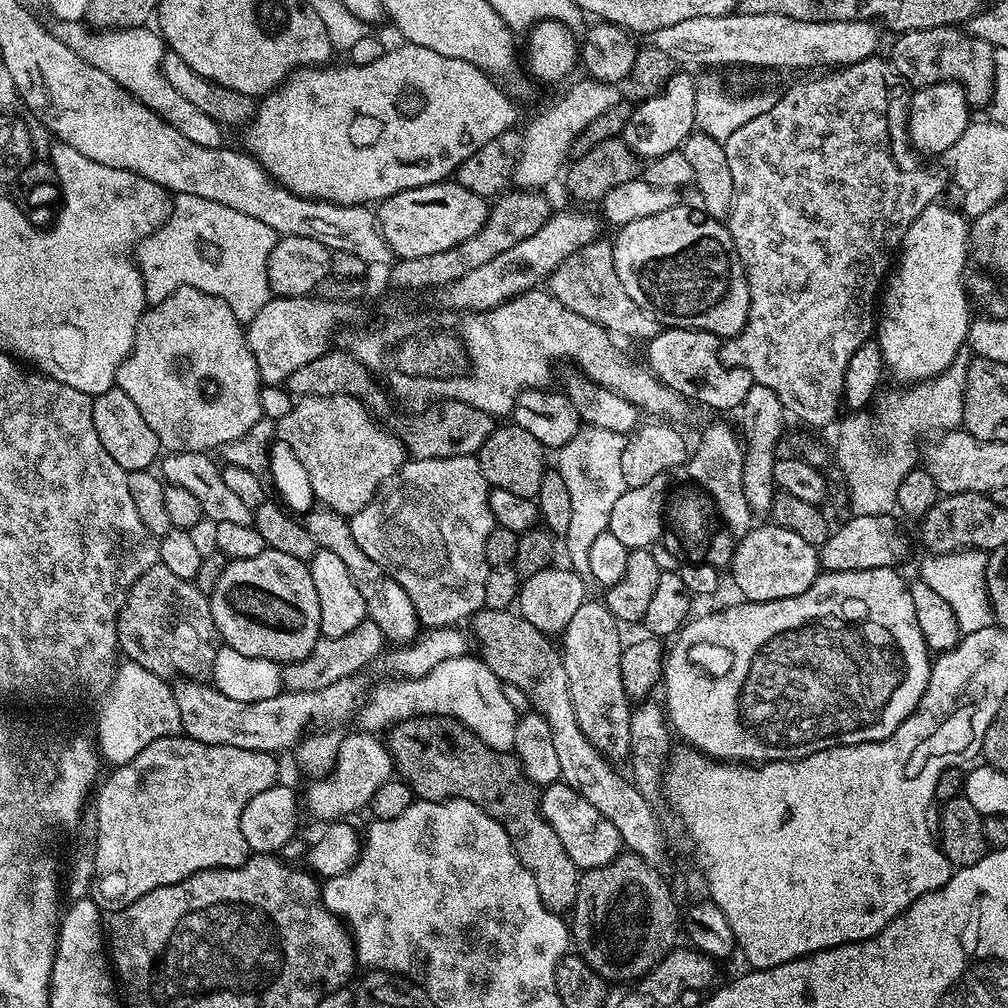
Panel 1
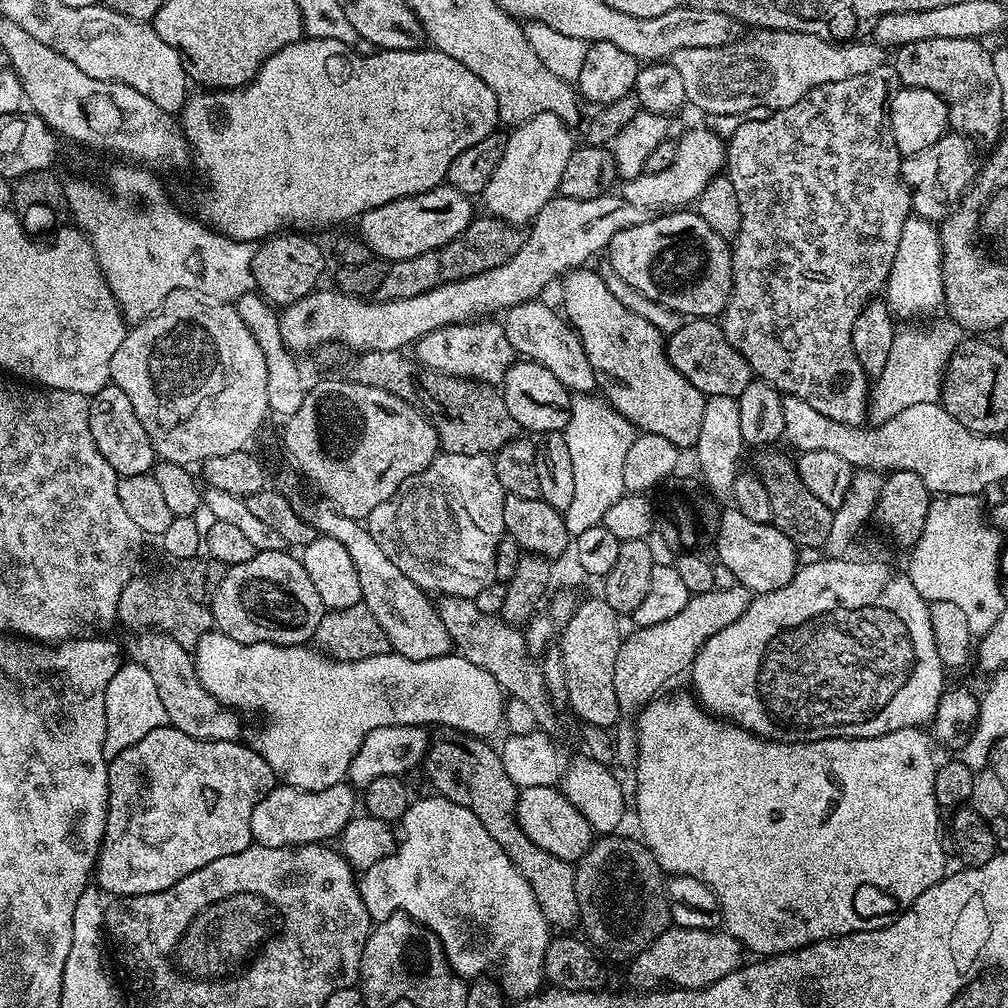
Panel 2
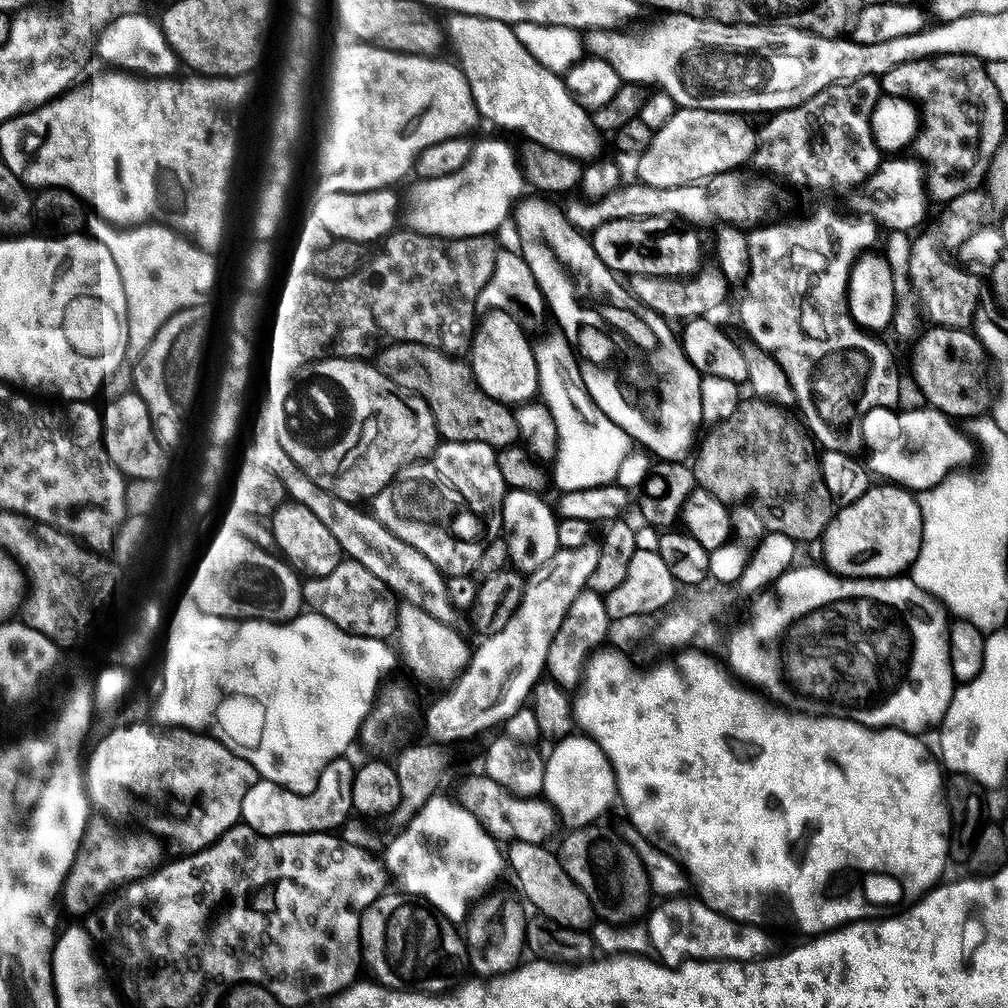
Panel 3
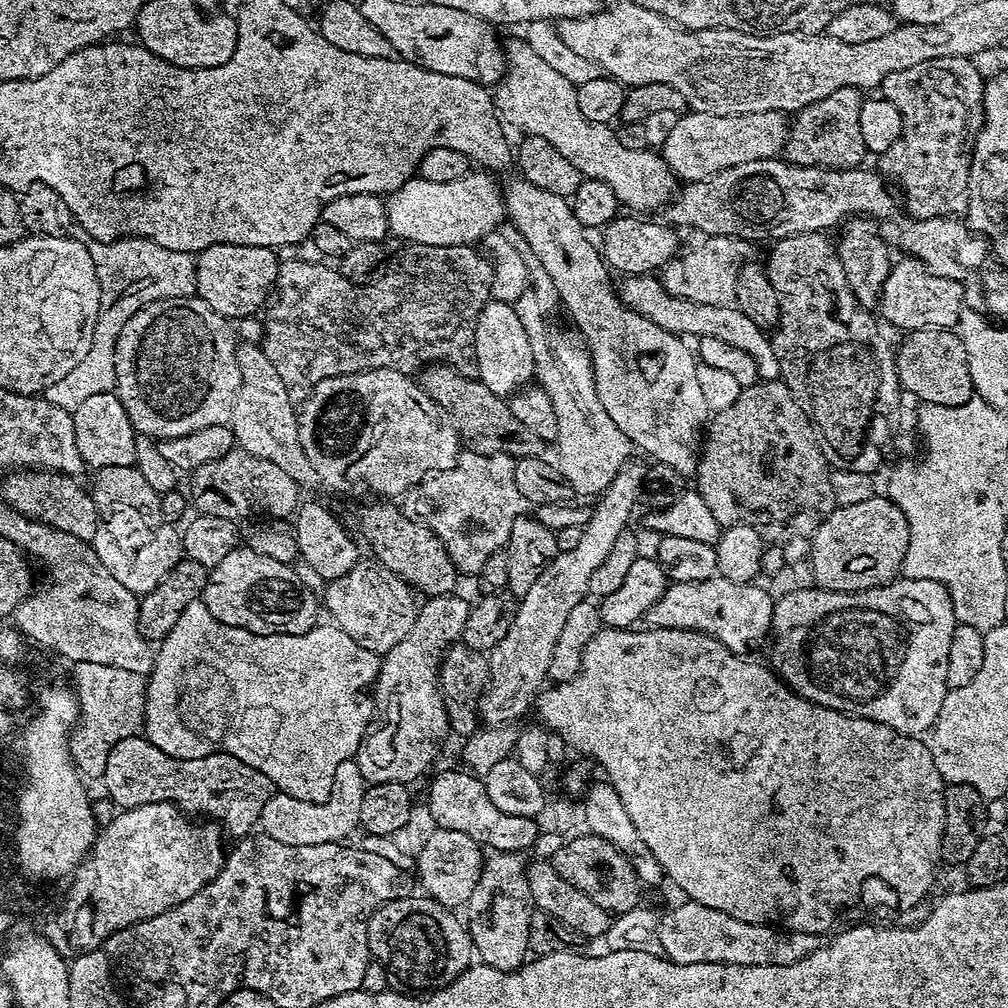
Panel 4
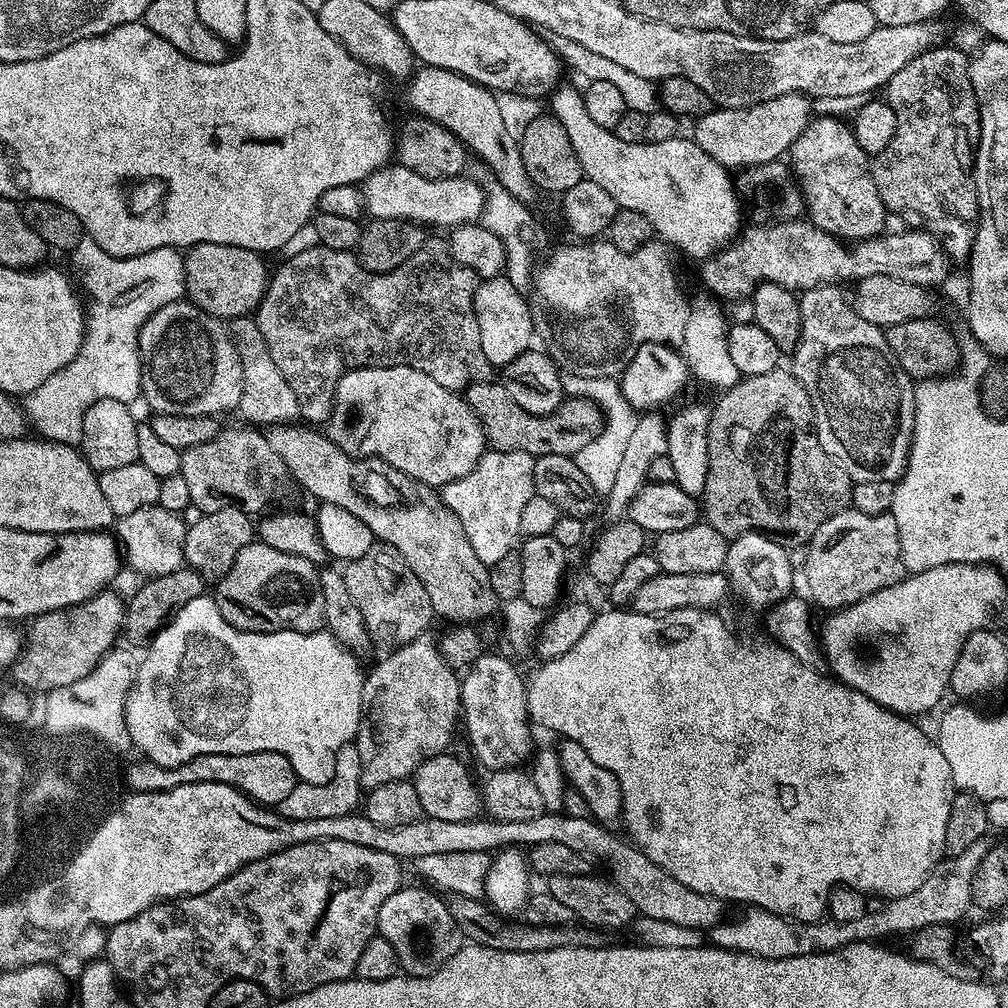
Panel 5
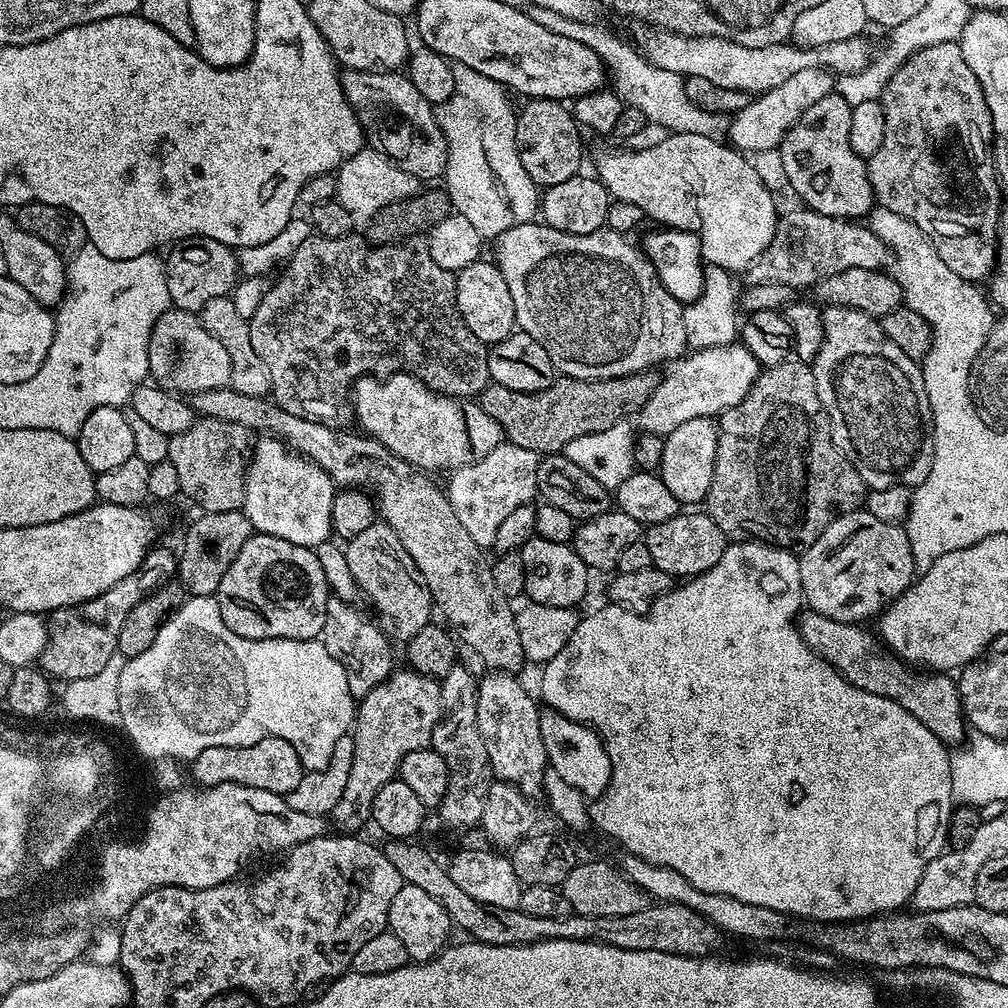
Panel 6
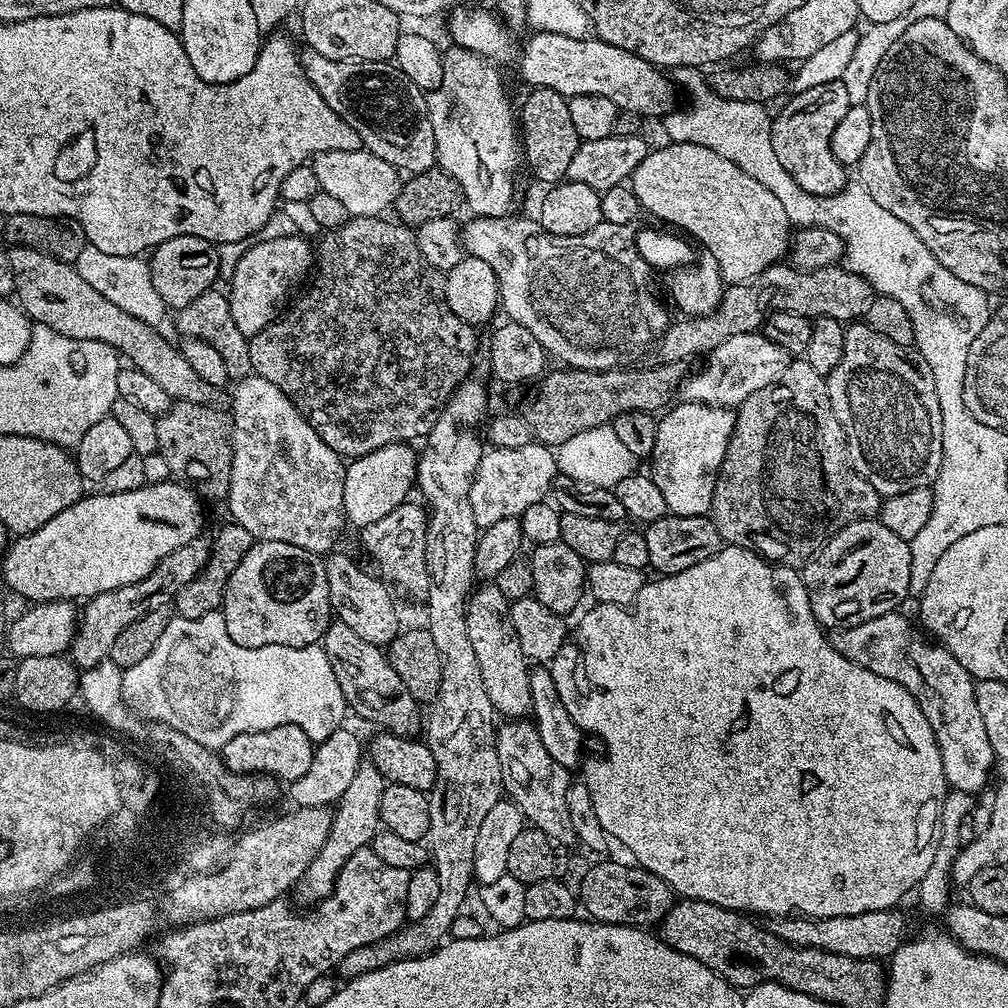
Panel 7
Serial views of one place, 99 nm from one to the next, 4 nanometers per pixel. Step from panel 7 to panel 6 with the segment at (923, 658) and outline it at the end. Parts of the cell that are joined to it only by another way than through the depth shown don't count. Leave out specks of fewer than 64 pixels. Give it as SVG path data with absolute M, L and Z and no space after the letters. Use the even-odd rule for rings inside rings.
M811 610L801 611L798 617L801 638L851 684L898 702L945 746L963 745L966 740L966 717L957 681L951 675L935 670L925 671L925 676L915 676L912 673L915 671L889 650L875 631L867 632L864 628L867 627L859 623L838 622L834 618L826 618L826 614Z

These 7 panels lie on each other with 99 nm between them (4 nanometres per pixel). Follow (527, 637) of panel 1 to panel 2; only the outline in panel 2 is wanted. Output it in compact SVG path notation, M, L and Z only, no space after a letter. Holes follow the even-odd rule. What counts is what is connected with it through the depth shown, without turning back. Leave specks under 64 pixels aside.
M443 597L436 609L444 627L448 630L457 655L490 673L511 699L526 702L526 706L534 710L536 723L543 731L549 734L555 733L555 728L560 724L559 718L556 717L558 712L549 701L542 669L529 653L525 633L519 627L503 621L499 615L478 609L475 599Z

